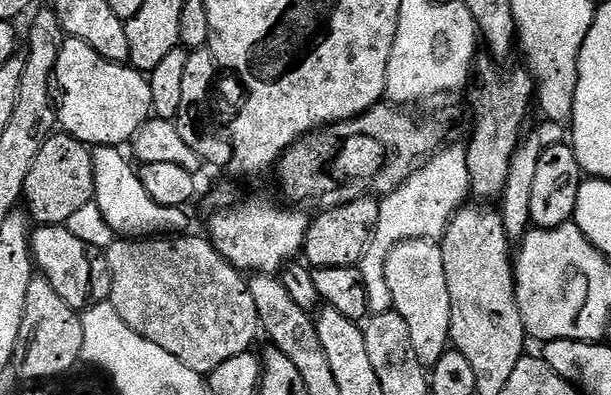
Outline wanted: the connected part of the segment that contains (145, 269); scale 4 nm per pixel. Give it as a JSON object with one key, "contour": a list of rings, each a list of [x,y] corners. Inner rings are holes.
{"contour":[[[193,235],[183,236],[155,236],[153,239],[116,239],[112,243],[112,247],[105,250],[108,259],[108,267],[112,271],[112,291],[110,292],[109,304],[120,315],[120,319],[124,319],[124,323],[128,323],[128,327],[132,327],[132,331],[136,331],[136,335],[140,335],[144,339],[148,339],[152,343],[156,343],[156,347],[164,347],[164,351],[168,351],[168,355],[176,355],[176,359],[180,359],[180,363],[184,363],[184,367],[188,367],[192,371],[209,375],[212,371],[216,371],[222,363],[228,363],[228,359],[232,359],[241,353],[251,352],[254,340],[260,337],[260,326],[256,311],[255,300],[252,299],[252,291],[247,285],[247,278],[243,276],[234,266],[229,265],[225,259],[214,250],[213,243],[205,236],[192,237]]]}

